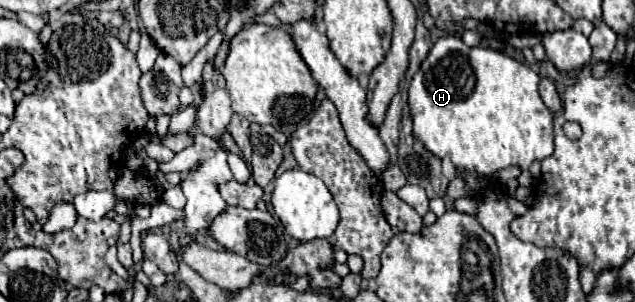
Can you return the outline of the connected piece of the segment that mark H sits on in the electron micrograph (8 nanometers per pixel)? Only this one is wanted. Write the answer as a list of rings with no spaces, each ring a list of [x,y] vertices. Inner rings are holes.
[[[458,35],[442,37],[410,81],[408,103],[414,117],[414,135],[418,135],[426,149],[434,151],[440,159],[450,157],[458,169],[474,171],[480,177],[490,177],[510,165],[528,169],[534,159],[544,159],[554,151],[552,113],[540,99],[538,81],[540,77],[532,67],[500,51],[468,47]]]

